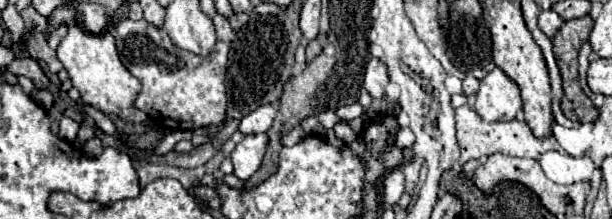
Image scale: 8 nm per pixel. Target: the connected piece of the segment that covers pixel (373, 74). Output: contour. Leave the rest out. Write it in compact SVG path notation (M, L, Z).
M371 58L367 64L367 72L365 72L365 90L373 96L373 98L383 98L385 96L385 86L387 86L389 78L387 78L387 68L379 58Z

